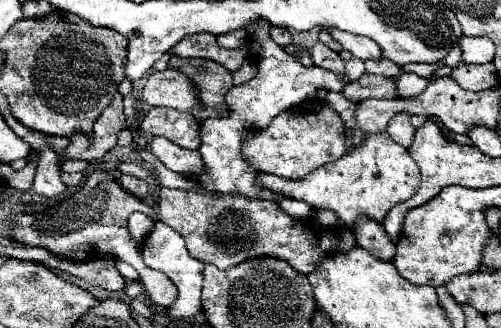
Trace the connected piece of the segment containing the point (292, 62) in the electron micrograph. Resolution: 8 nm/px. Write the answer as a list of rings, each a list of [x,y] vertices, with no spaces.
[[[252,24],[246,28],[248,32],[248,42],[254,44],[258,40],[260,52],[256,54],[256,64],[258,64],[258,74],[240,86],[232,86],[230,92],[226,94],[226,104],[232,110],[228,118],[208,118],[201,125],[201,145],[198,150],[202,152],[204,164],[206,164],[206,174],[200,178],[202,186],[207,191],[220,192],[222,194],[238,194],[246,198],[260,198],[260,200],[274,200],[278,202],[280,208],[286,210],[288,216],[294,216],[296,220],[306,220],[312,216],[312,208],[300,200],[290,200],[280,194],[274,194],[270,190],[264,190],[262,186],[256,184],[256,170],[246,164],[246,160],[240,154],[240,142],[246,132],[246,128],[266,128],[274,116],[284,112],[286,108],[298,106],[300,102],[308,100],[314,90],[328,90],[328,92],[340,92],[346,82],[340,74],[330,72],[320,66],[304,66],[300,60],[290,56],[280,44],[276,44],[270,38],[270,26],[268,24]]]

